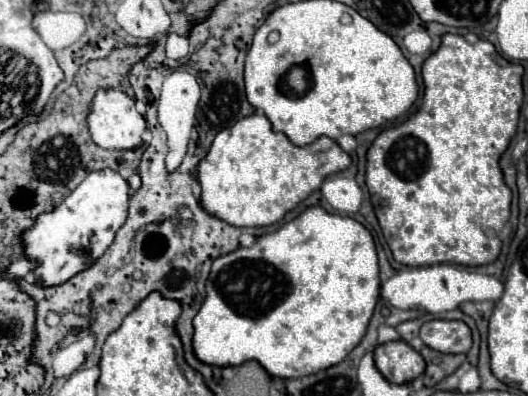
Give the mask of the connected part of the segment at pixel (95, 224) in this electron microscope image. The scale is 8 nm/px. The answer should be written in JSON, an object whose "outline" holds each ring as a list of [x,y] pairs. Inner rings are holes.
{"outline":[[[106,168],[106,170],[96,170],[96,172],[90,172],[82,182],[80,186],[52,212],[48,214],[42,214],[38,216],[36,224],[24,234],[24,244],[26,244],[26,256],[30,260],[36,260],[38,262],[38,268],[36,268],[36,274],[38,274],[38,280],[44,284],[44,286],[58,286],[58,284],[64,284],[66,280],[70,280],[74,274],[86,270],[92,262],[96,262],[104,252],[106,248],[112,244],[118,228],[126,222],[128,218],[128,182],[114,170]]]}

